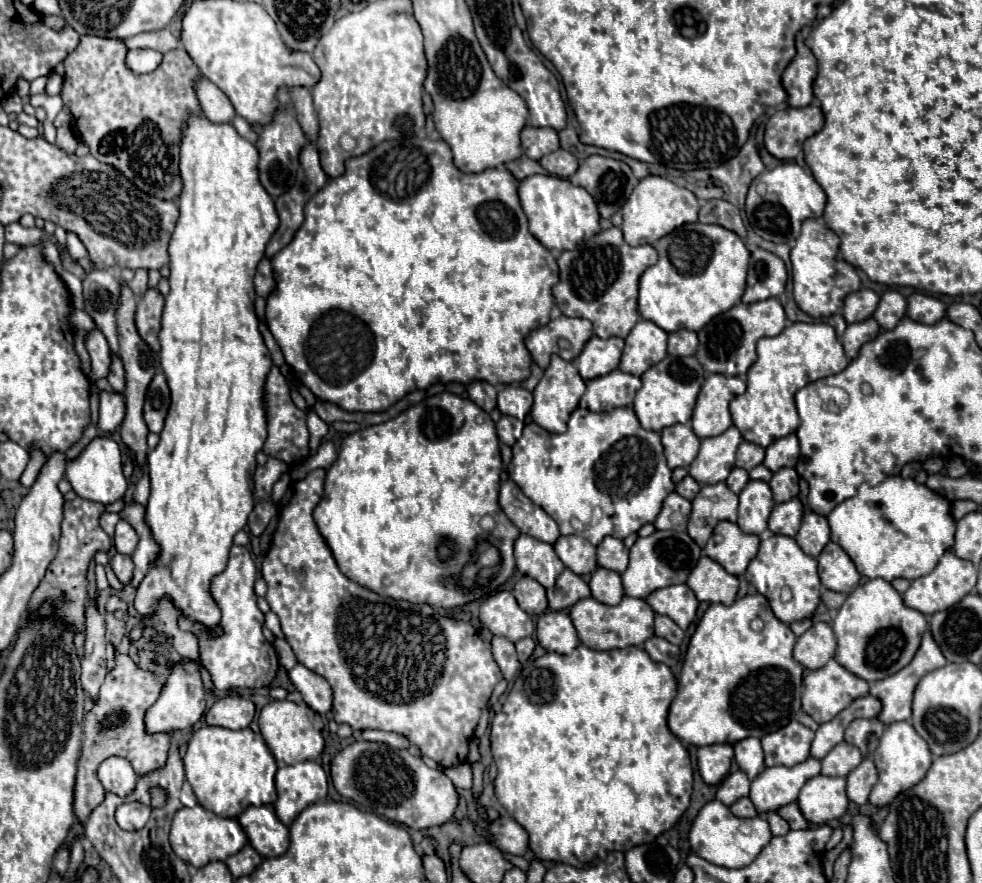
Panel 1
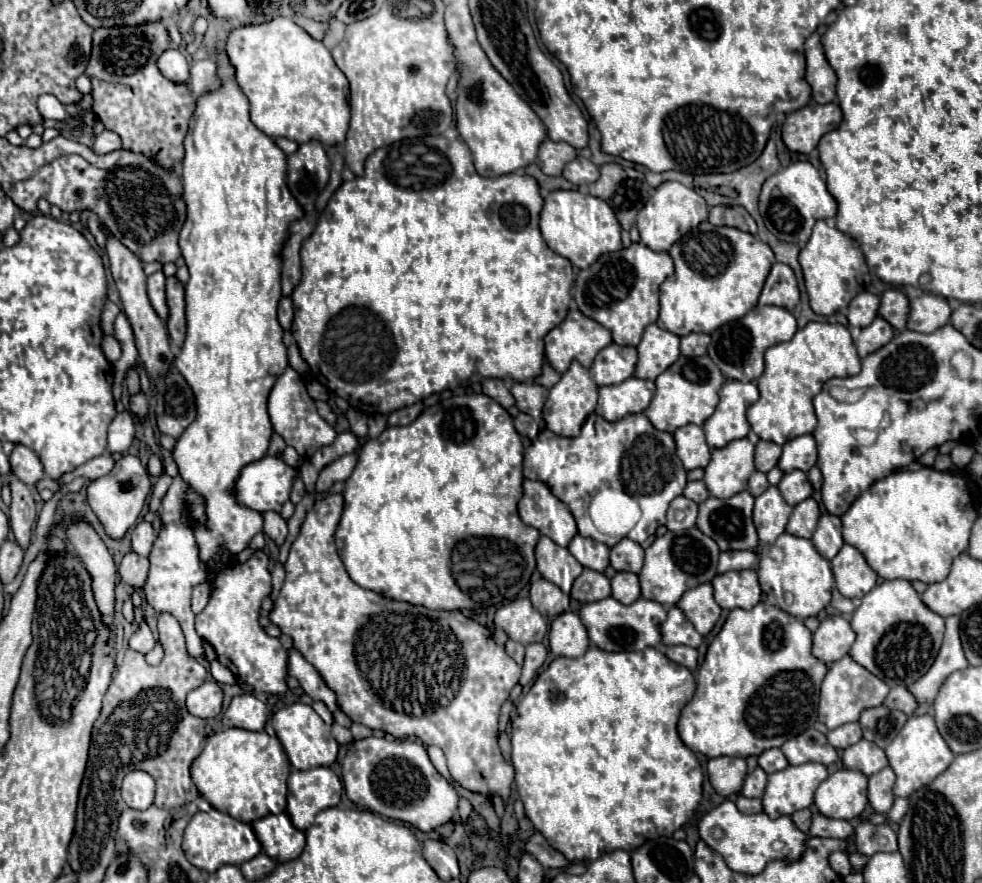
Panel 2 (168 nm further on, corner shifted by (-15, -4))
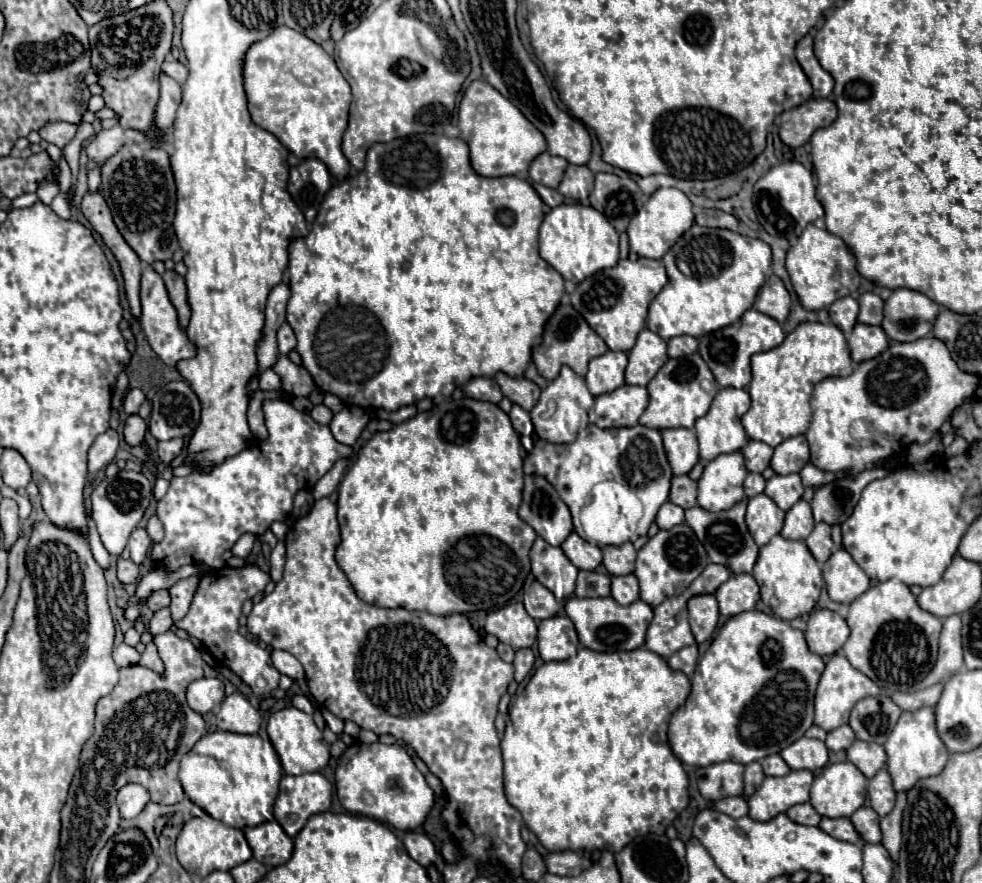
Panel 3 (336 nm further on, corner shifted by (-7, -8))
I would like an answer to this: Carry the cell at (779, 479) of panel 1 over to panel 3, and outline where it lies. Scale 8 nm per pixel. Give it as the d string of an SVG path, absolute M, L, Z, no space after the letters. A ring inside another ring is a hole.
M775 474L773 478L767 480L767 486L765 486L763 492L781 510L789 510L803 496L803 484L801 484L799 474L787 474L787 476Z

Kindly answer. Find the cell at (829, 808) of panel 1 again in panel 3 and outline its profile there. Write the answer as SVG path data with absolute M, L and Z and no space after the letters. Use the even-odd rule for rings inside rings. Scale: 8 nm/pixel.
M851 762L827 764L813 780L811 806L827 818L851 816L863 806L867 778Z

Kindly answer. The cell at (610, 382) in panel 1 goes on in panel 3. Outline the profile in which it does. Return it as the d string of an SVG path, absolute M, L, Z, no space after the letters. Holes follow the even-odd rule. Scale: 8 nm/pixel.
M625 384L615 392L595 398L595 406L589 412L589 422L599 428L635 426L647 404L647 388Z

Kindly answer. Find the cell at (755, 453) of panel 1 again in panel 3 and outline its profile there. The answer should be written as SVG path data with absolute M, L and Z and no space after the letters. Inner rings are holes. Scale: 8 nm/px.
M751 440L741 452L745 456L745 466L749 472L763 472L769 466L773 456L771 446L767 446L765 442L755 442L755 440Z

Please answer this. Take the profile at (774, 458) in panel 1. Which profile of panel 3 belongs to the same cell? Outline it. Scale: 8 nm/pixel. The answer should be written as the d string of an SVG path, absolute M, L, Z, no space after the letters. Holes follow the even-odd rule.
M793 436L783 440L771 458L771 468L777 474L793 474L799 472L809 462L809 446L805 436Z

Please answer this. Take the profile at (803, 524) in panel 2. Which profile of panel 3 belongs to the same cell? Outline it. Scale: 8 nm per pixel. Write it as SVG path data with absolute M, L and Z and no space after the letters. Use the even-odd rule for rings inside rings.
M799 500L787 512L781 536L789 538L789 540L805 540L811 534L813 526L815 526L815 522L813 522L813 516L811 516L811 506L805 500Z

